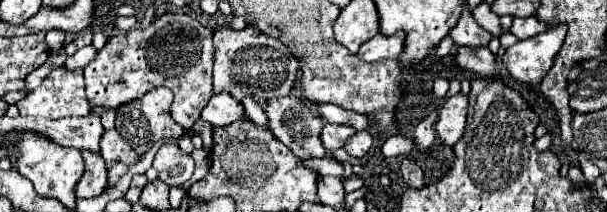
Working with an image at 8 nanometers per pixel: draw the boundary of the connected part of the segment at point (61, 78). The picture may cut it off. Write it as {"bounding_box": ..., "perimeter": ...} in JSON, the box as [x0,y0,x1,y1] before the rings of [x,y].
{"bounding_box":[16,66,90,120],"perimeter":[[[64,66],[54,68],[44,82],[16,106],[20,116],[44,116],[52,120],[90,114],[82,70],[66,70]]]}

